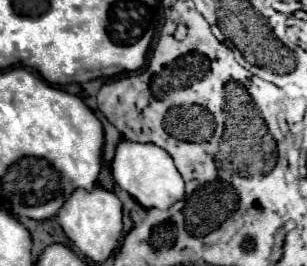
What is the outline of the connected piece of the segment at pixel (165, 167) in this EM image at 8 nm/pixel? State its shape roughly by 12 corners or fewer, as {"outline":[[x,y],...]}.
{"outline":[[122,140],[112,162],[118,186],[144,208],[184,196],[170,154]]}

